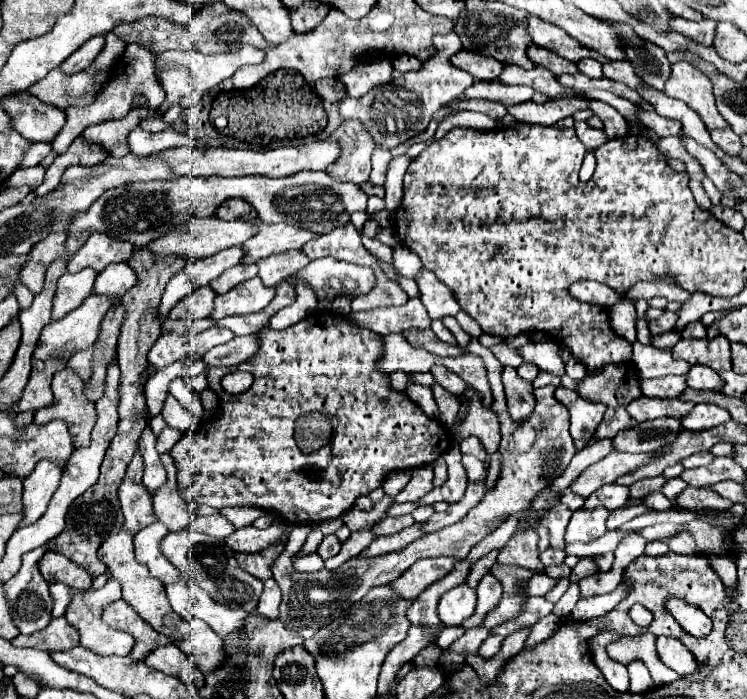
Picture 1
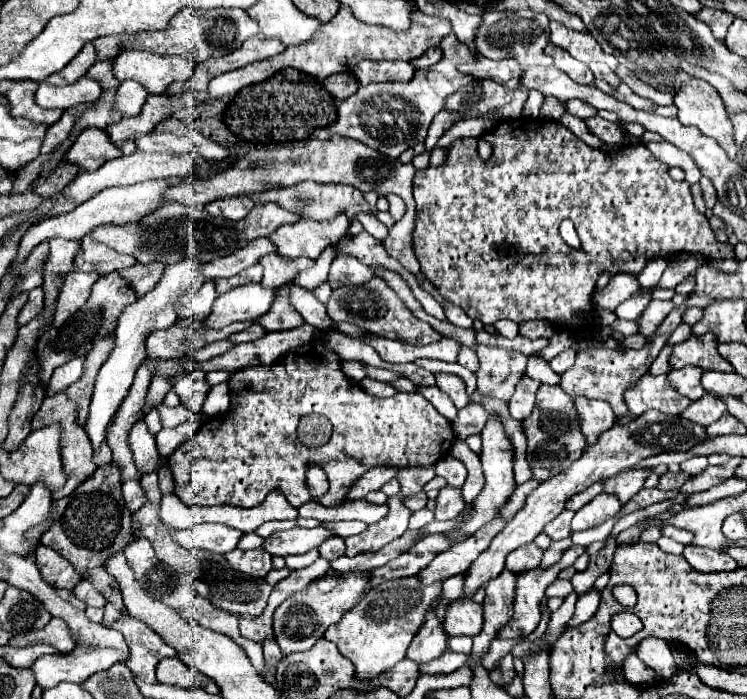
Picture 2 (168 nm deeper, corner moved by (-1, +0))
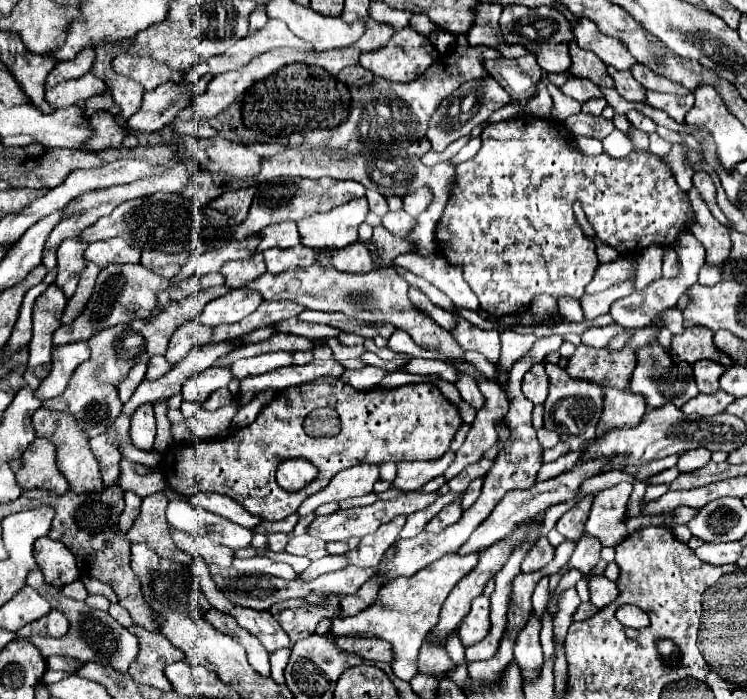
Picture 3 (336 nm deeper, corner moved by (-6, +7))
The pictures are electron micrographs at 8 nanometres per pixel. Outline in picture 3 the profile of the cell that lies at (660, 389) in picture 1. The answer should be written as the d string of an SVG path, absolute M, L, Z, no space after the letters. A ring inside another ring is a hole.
M704 359L704 361L696 361L692 367L694 367L694 379L698 383L700 393L716 393L720 389L718 377L722 377L722 373L726 371L722 363Z

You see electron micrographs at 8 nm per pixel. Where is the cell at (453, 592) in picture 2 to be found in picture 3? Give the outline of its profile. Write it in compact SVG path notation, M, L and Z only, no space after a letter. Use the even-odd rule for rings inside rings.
M454 633L454 635L450 635L450 639L446 641L446 651L448 651L450 659L452 659L456 665L466 663L466 657L464 657L464 647L462 647L462 643L458 641L458 635L456 635L456 633Z

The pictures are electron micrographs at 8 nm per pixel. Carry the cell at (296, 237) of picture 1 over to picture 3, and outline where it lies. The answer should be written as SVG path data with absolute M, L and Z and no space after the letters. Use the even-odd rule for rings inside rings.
M366 197L348 201L328 213L314 213L298 221L302 245L308 247L346 247L358 241L358 227L368 213Z

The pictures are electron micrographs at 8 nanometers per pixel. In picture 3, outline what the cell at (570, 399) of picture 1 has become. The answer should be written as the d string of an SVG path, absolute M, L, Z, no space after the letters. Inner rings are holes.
M612 389L604 391L604 411L598 423L598 435L610 429L634 427L642 421L646 413L646 399L638 397L638 393L630 393L628 389Z

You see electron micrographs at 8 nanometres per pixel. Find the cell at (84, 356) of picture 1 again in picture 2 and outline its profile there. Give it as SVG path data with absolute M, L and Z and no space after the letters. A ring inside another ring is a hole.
M73 358L67 364L59 366L49 382L49 390L47 396L53 396L59 390L65 390L67 386L71 386L73 382L77 382L83 376L83 358Z

